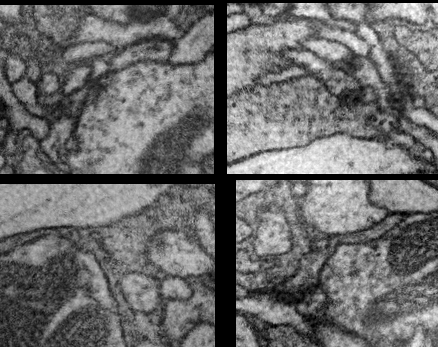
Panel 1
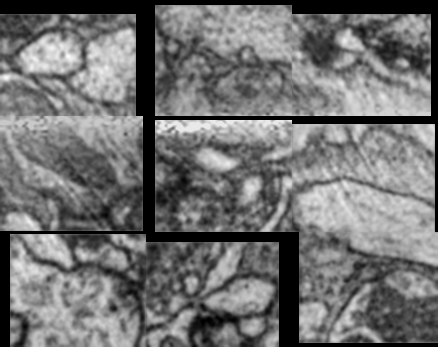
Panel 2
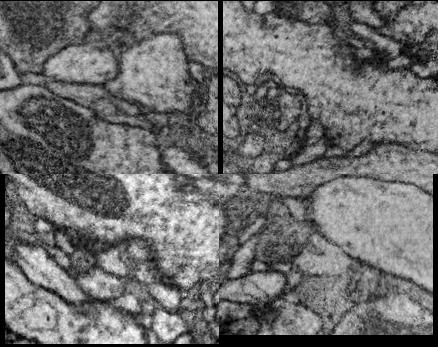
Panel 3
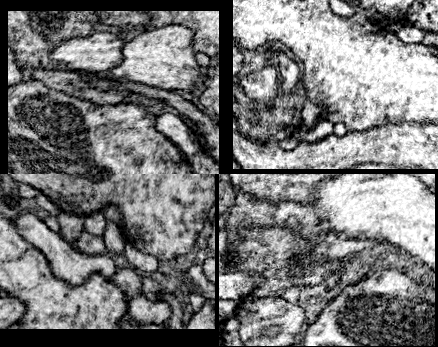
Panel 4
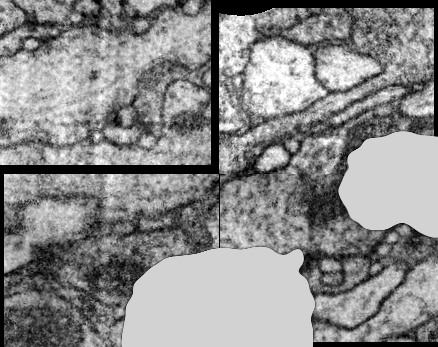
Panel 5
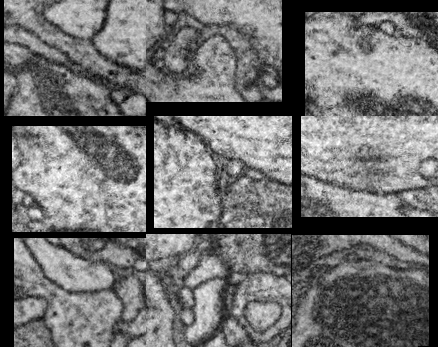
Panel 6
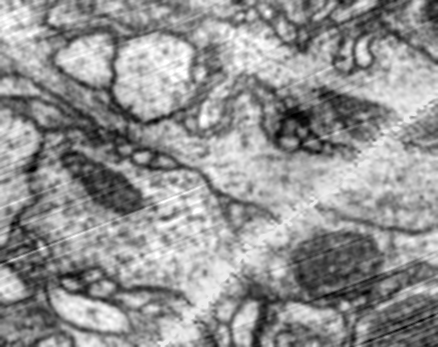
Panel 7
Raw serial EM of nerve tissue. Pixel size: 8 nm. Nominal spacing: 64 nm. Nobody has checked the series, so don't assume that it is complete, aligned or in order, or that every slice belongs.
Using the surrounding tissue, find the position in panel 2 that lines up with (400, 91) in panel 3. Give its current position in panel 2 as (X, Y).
(367, 89)

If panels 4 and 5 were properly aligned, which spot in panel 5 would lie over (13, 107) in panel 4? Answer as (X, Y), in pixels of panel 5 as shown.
(412, 122)

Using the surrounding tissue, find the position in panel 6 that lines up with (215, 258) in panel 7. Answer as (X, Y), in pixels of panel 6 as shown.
(202, 208)

